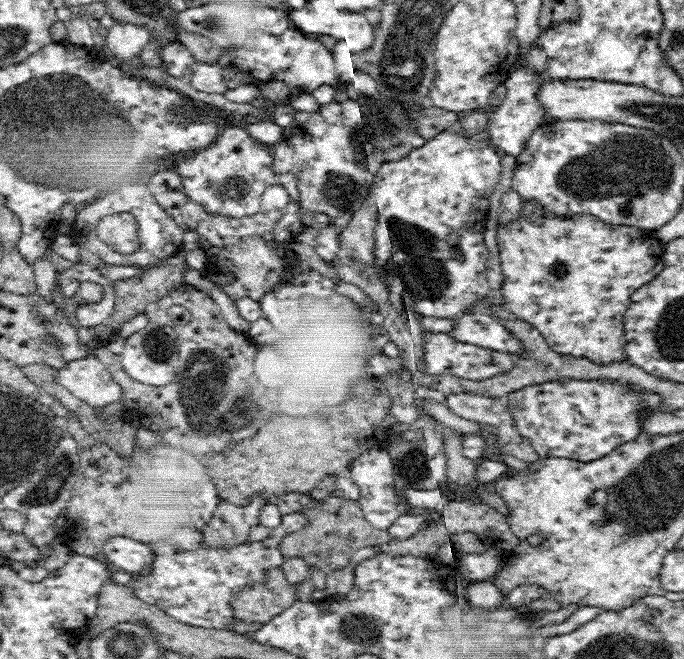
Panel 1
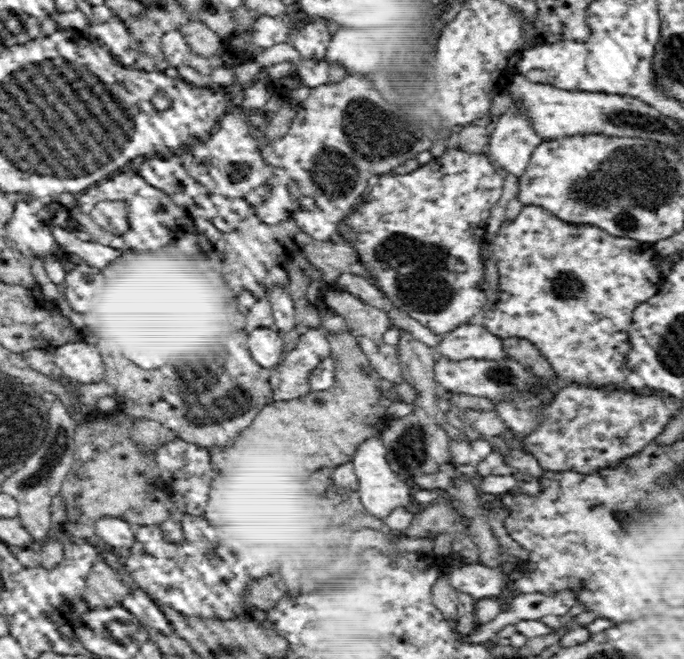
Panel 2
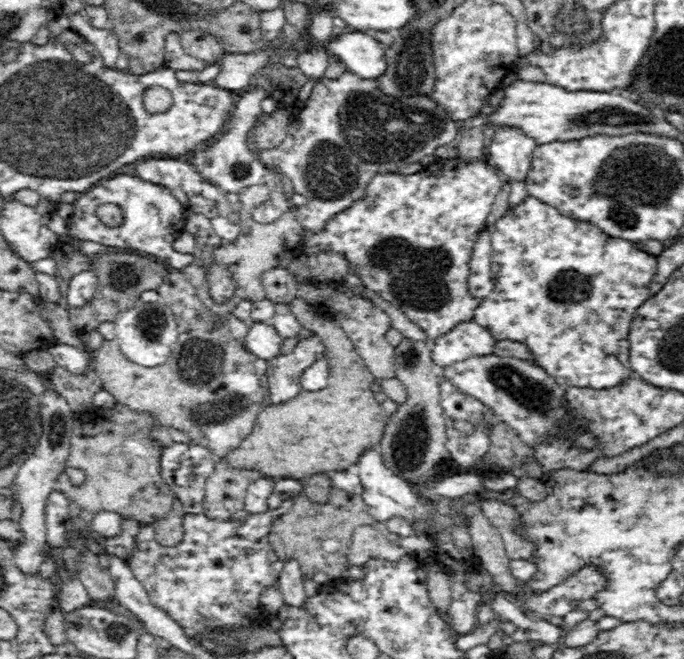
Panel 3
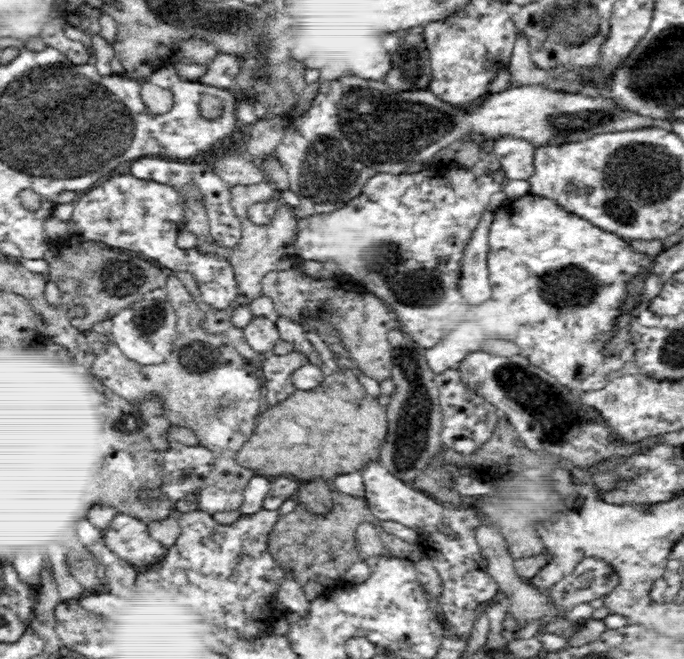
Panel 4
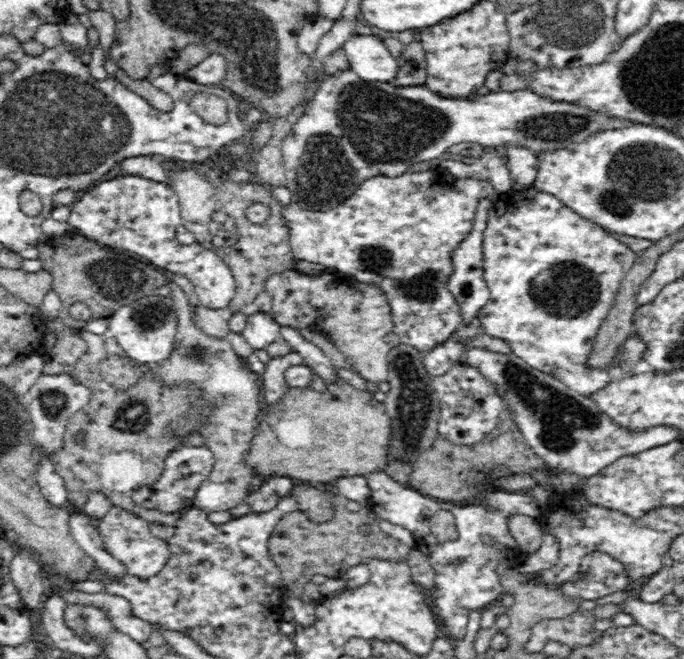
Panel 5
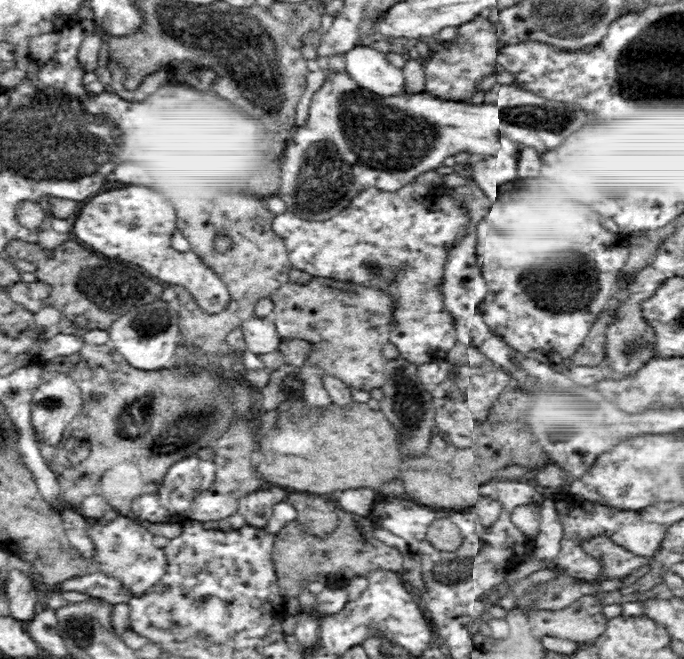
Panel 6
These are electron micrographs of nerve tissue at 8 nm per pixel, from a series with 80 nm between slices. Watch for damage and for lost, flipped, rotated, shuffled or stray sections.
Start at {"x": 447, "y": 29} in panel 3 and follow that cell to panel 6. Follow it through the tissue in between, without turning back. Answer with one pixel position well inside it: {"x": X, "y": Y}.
{"x": 452, "y": 74}

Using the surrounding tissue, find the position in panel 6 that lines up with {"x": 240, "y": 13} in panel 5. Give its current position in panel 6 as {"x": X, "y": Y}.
{"x": 240, "y": 23}

